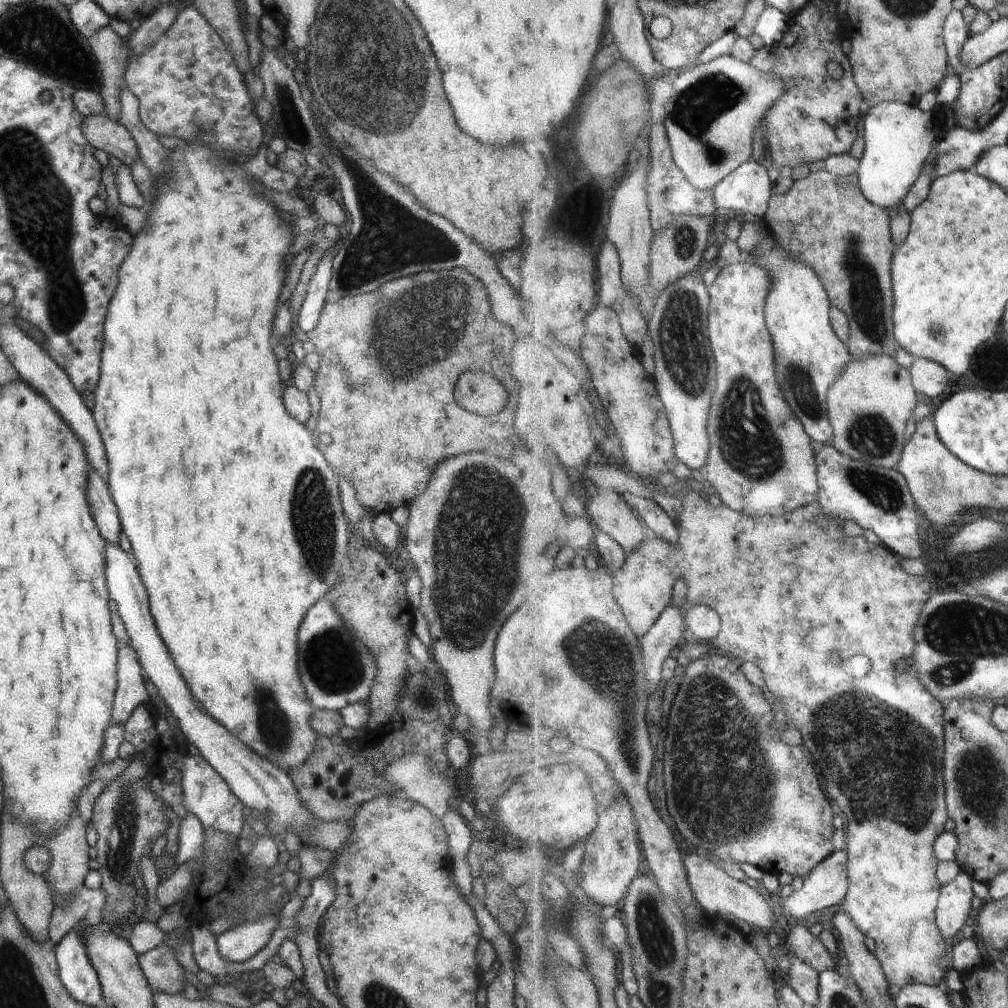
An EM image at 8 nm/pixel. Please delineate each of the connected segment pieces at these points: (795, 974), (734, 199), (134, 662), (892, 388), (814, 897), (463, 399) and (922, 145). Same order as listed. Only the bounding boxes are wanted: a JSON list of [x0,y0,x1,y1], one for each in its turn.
[[781,955,821,1006],[715,160,774,218],[111,642,150,727],[830,355,918,469],[776,850,850,921],[454,372,507,415],[858,101,942,208]]

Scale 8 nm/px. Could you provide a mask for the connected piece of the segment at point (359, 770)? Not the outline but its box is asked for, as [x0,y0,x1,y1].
[286,717,450,824]

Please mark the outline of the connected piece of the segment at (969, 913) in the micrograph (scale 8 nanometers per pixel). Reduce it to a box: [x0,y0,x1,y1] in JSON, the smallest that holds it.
[937,871,977,939]

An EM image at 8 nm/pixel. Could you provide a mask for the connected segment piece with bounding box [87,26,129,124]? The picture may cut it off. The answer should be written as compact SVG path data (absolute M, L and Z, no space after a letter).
M110 27L96 32L94 38L87 40L98 61L102 75L101 97L104 100L106 116L118 122L120 120L120 90L126 88L124 72L128 64L128 48L126 39L118 36Z

